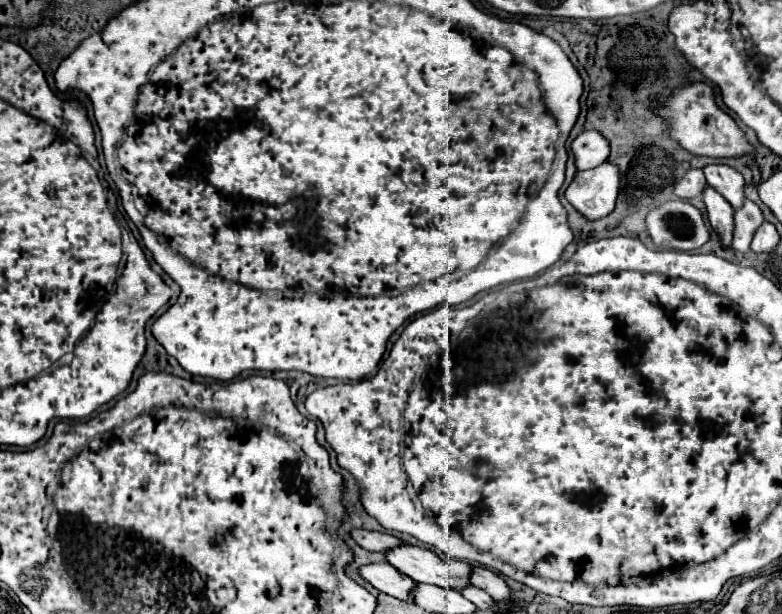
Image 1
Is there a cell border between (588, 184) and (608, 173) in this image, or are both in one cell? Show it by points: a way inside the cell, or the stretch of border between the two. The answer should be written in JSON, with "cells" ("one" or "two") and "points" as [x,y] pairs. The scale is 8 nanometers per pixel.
{"cells":"one","points":[[598,179]]}

